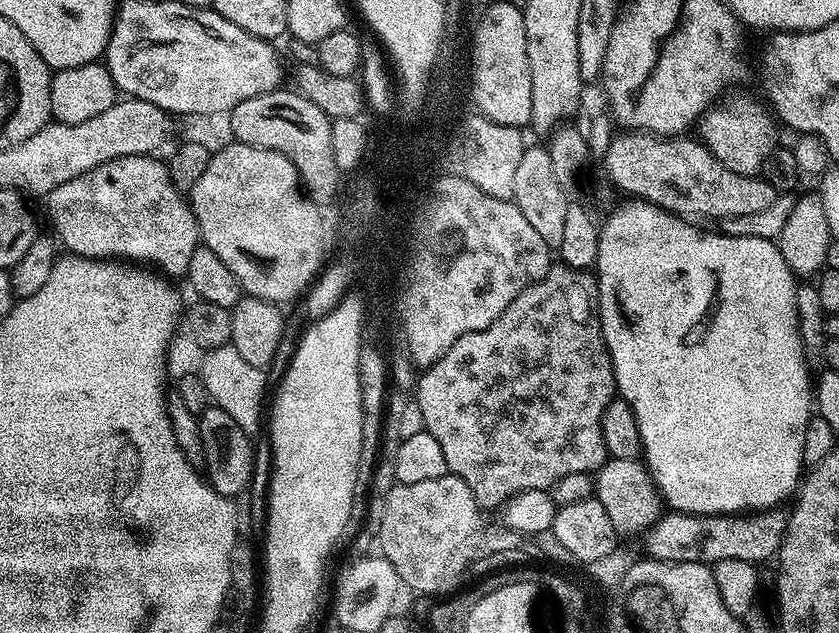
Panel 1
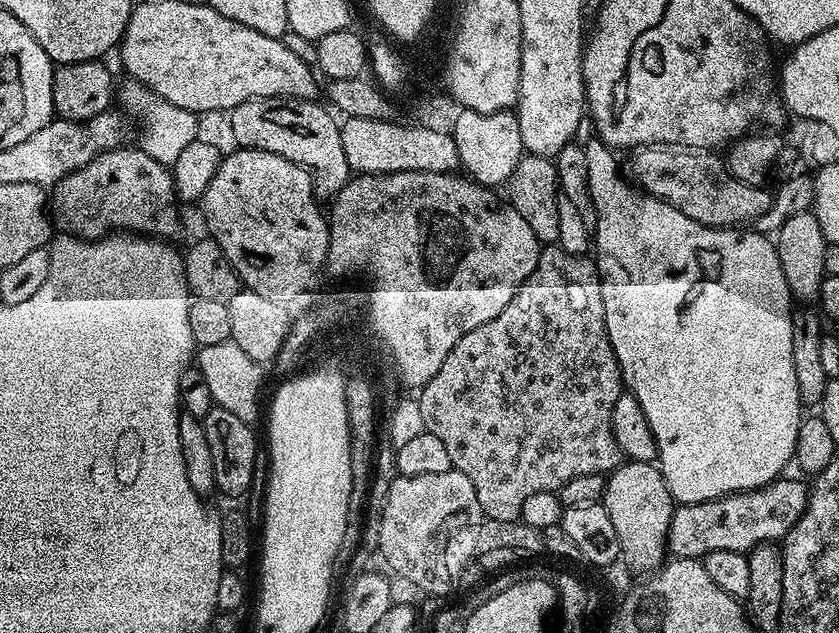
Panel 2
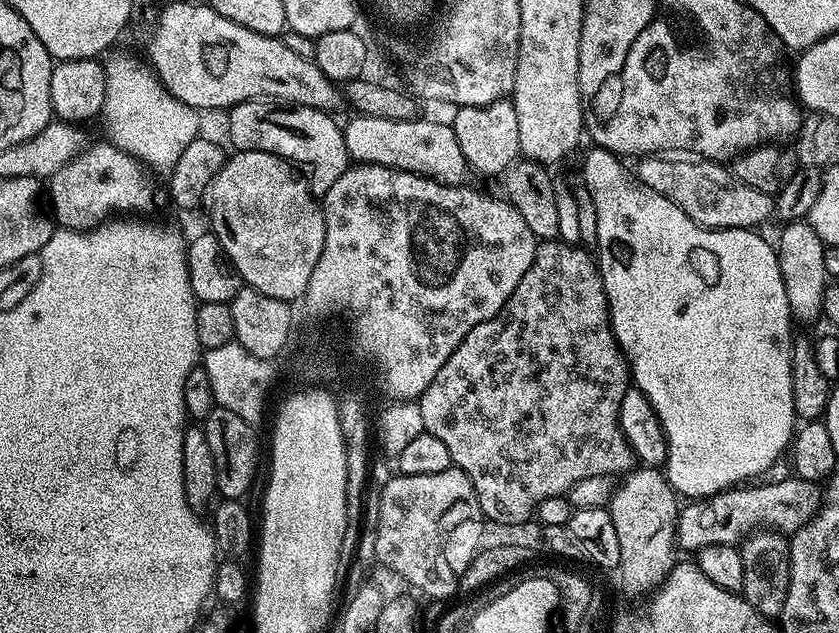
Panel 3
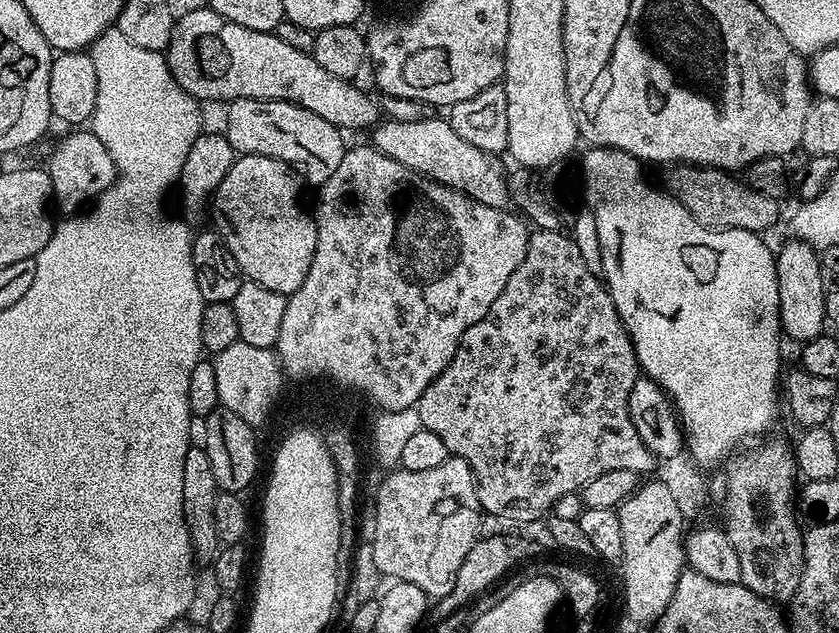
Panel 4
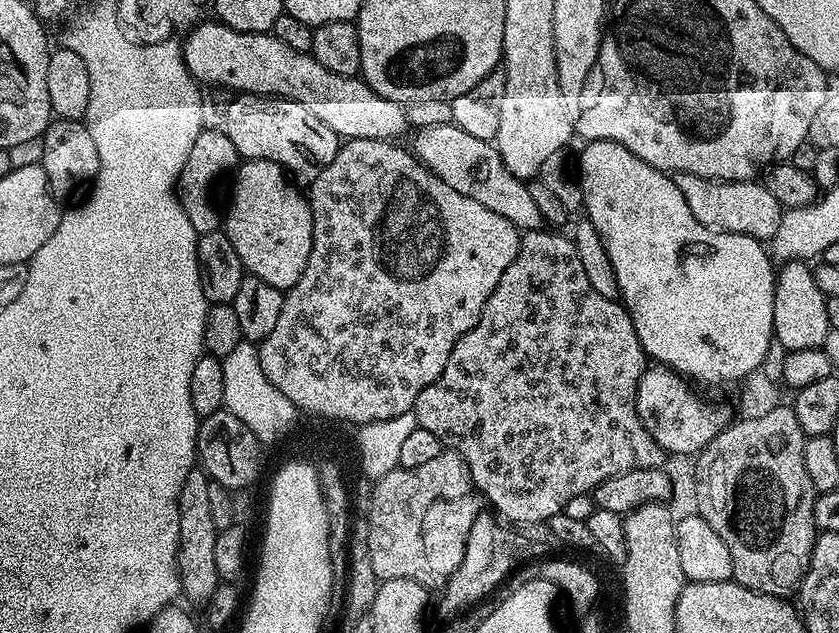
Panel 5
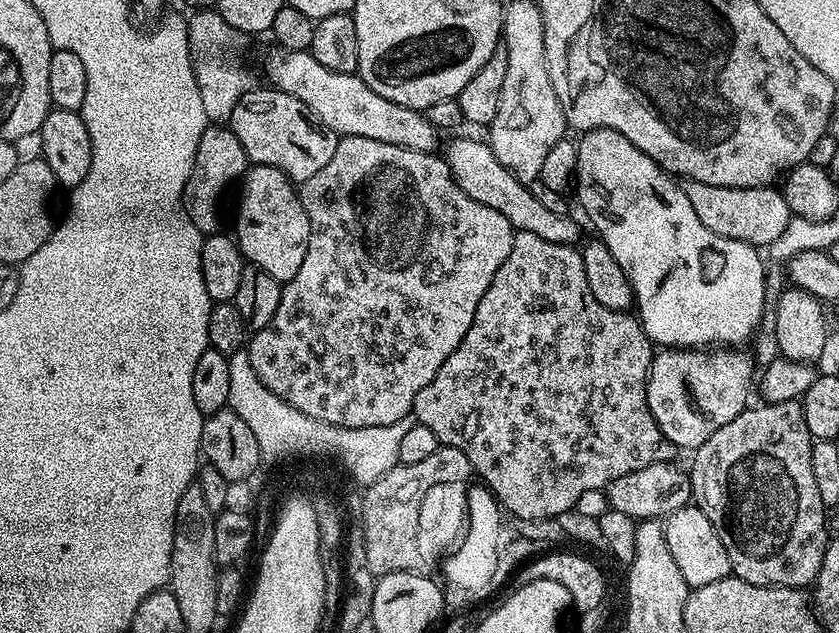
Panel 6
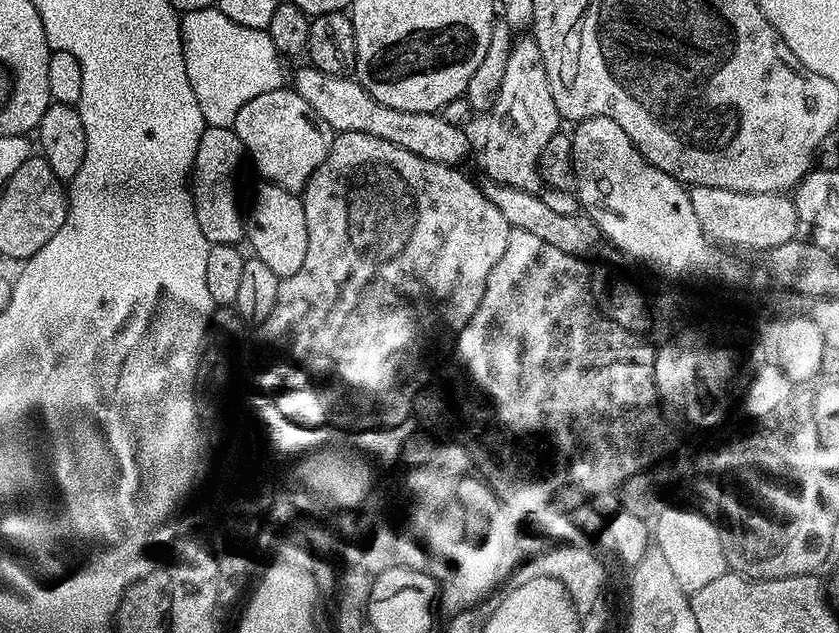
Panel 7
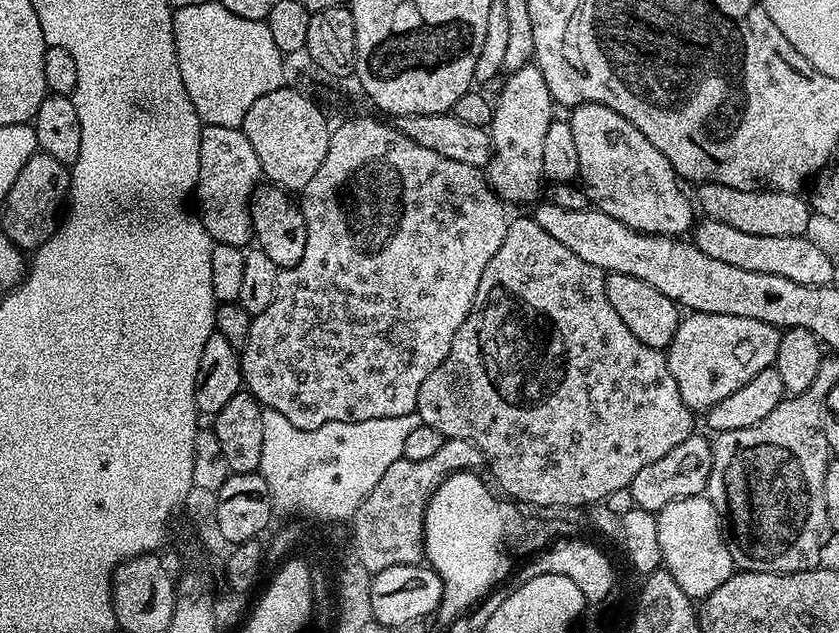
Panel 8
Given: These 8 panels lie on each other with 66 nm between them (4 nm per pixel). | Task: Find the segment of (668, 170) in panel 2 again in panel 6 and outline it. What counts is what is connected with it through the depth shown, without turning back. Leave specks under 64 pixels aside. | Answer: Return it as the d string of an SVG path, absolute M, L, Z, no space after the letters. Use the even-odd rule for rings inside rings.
M684 180L682 187L686 198L690 198L690 206L694 206L694 214L698 214L698 222L702 222L706 230L734 238L738 242L754 244L761 250L767 249L774 238L780 237L782 230L786 230L786 226L792 221L792 211L786 206L784 193L776 186L731 188L706 186L706 182Z

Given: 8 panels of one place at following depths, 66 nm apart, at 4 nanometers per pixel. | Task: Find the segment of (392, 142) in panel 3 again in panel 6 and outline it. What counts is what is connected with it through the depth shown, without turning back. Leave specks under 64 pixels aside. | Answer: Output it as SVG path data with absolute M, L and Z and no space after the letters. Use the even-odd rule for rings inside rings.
M459 136L452 138L457 138L457 140L449 142L448 149L442 152L442 159L447 164L454 182L466 195L474 198L474 202L482 202L486 206L490 206L490 210L498 210L498 214L502 214L502 218L506 218L506 222L510 222L516 232L538 234L538 238L546 238L546 242L570 245L577 243L576 239L580 236L580 224L578 221L572 220L573 217L571 215L554 214L542 202L538 202L538 198L532 192L531 187L522 183L518 178L514 178L514 174L510 174L510 170L506 170L506 166L502 166L502 162L498 162L498 158L494 158L494 150L491 144L483 139L480 139L481 141L471 140L468 136Z

